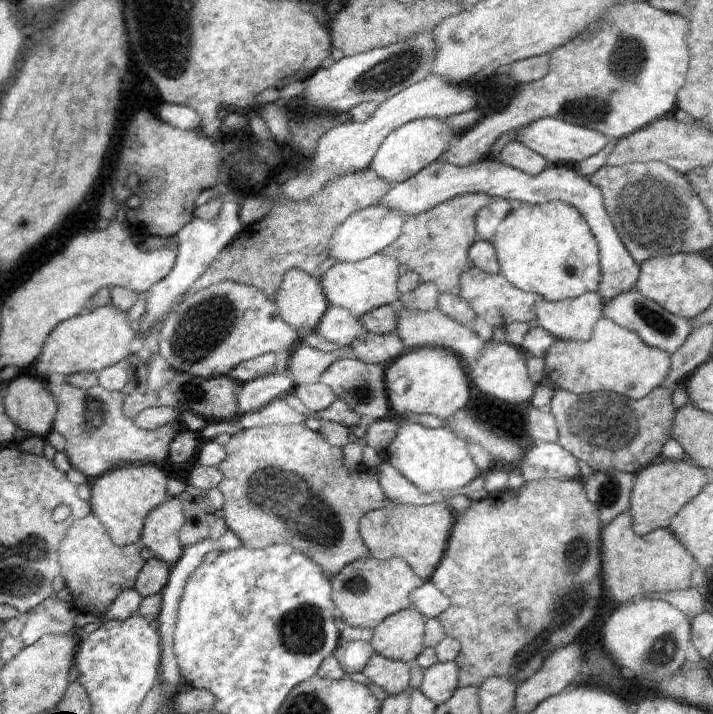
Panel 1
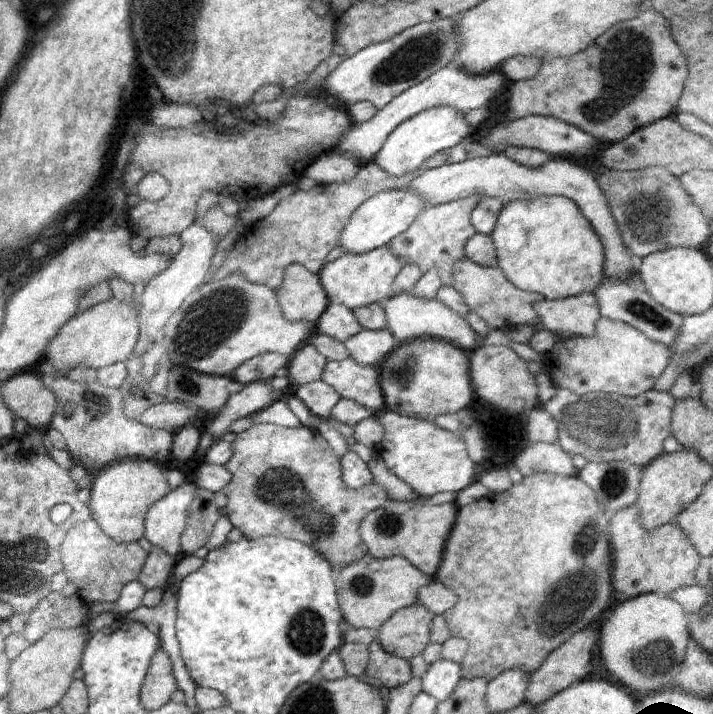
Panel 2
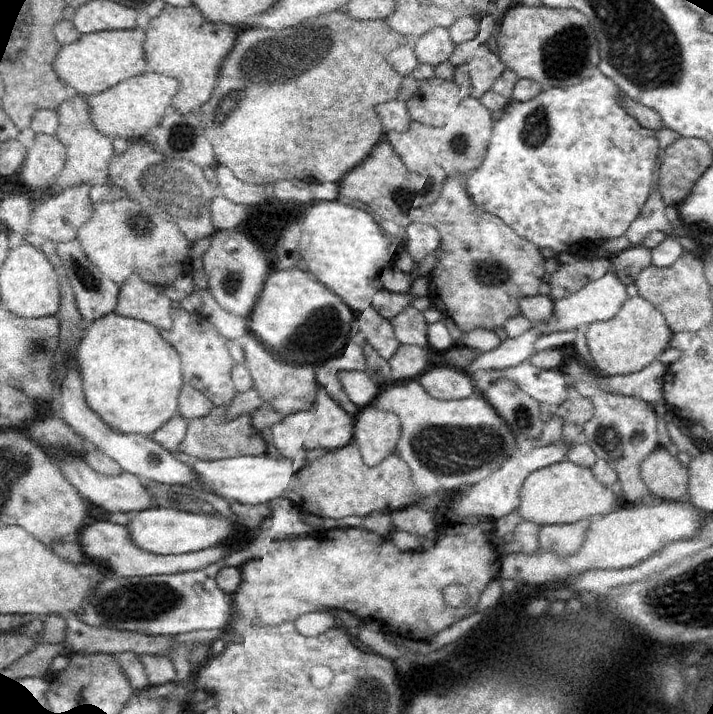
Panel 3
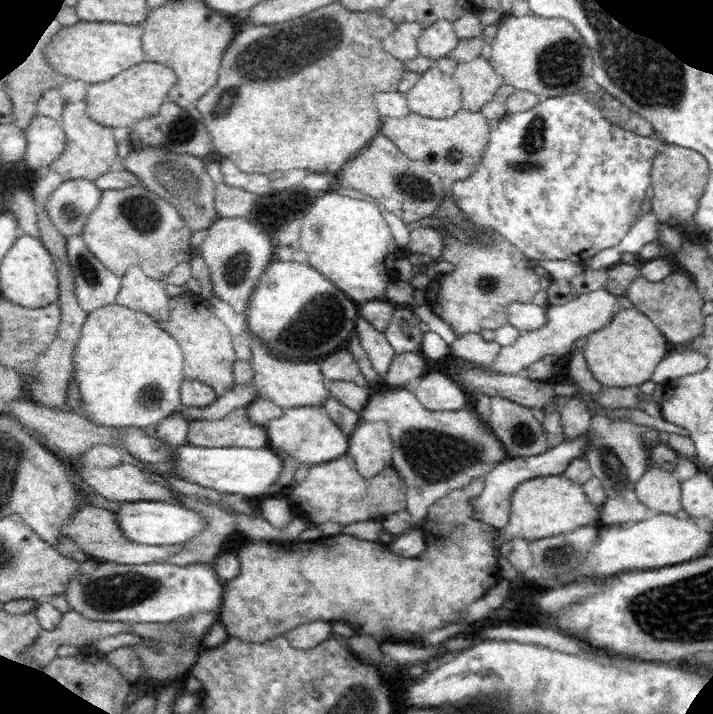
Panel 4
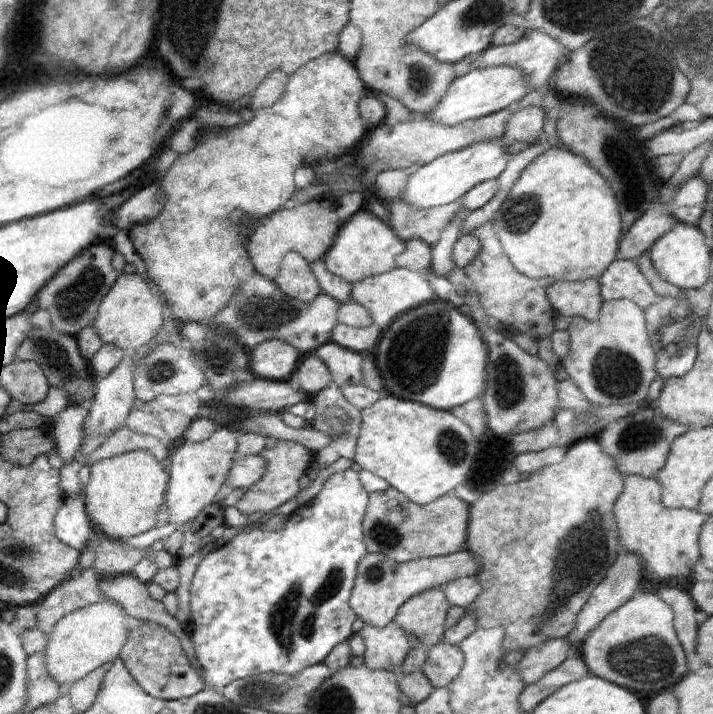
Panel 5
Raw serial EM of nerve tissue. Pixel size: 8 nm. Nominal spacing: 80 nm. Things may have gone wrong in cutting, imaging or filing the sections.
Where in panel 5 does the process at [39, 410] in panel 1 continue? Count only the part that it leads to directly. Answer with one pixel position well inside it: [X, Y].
[26, 380]

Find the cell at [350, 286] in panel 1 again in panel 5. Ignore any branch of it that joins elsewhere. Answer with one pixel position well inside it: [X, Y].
[366, 246]

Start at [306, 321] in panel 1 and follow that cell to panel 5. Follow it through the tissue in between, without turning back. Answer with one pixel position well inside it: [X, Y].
[295, 278]

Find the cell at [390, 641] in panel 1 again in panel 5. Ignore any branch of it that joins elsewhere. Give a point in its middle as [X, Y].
[425, 616]

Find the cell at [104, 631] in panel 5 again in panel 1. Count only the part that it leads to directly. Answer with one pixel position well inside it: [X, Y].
[37, 680]

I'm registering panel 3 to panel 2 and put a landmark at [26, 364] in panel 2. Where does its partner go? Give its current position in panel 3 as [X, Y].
[652, 501]

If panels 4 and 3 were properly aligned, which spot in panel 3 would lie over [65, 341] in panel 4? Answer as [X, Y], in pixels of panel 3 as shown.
[61, 352]

